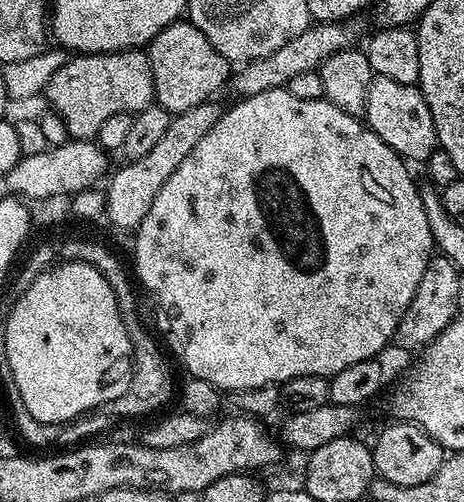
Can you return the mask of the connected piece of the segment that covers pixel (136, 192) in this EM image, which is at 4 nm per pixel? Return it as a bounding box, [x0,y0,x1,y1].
[105,101,221,232]

